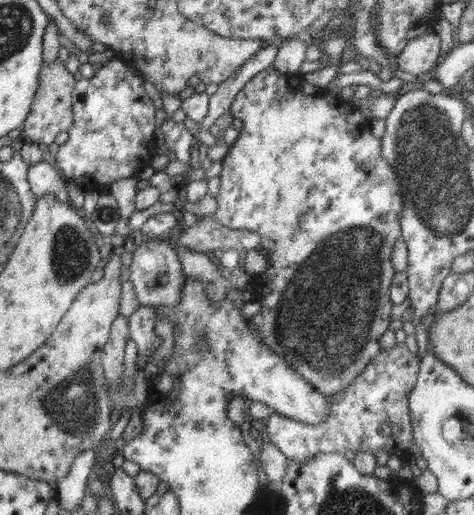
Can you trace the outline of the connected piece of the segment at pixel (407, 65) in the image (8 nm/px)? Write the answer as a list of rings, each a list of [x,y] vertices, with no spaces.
[[[432,28],[418,37],[409,39],[402,53],[397,56],[398,67],[415,79],[428,76],[434,66],[437,66],[441,56],[441,43],[440,37]]]

